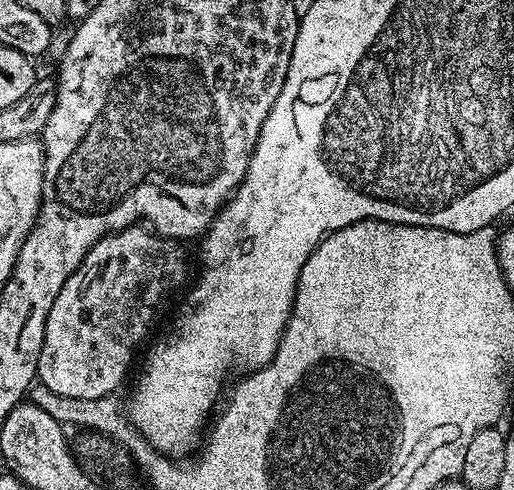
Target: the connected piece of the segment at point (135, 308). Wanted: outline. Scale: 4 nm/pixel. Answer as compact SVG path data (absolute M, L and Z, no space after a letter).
M136 224L102 237L90 248L80 267L68 275L48 311L37 375L37 380L48 387L48 391L68 395L68 399L100 399L119 392L117 389L134 365L138 348L140 353L151 336L150 328L162 305L162 297L187 284L186 249L182 245L185 244L181 240L162 237L153 229Z

